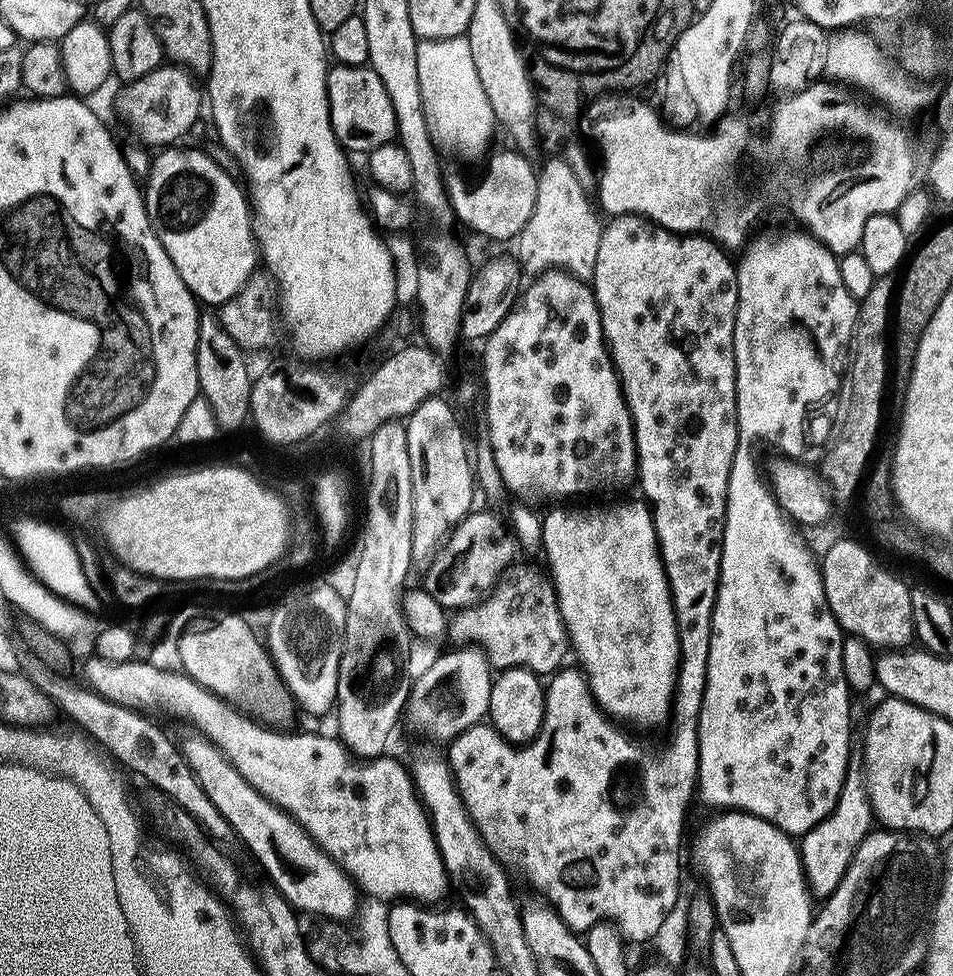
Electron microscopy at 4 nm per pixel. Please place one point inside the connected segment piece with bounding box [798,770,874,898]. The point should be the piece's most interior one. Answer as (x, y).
(826, 852)

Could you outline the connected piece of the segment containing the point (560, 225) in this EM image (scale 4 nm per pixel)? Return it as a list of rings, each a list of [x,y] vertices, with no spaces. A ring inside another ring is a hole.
[[[565,157],[545,162],[537,171],[538,197],[530,221],[516,238],[517,259],[525,273],[538,274],[549,268],[563,268],[579,280],[591,281],[597,261],[603,223],[588,200],[586,188]]]

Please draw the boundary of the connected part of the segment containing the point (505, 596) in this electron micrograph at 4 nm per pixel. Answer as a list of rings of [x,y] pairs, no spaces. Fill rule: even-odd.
[[[514,564],[504,573],[491,595],[472,608],[461,609],[449,623],[449,639],[456,644],[475,644],[483,648],[493,669],[526,668],[537,676],[550,676],[563,667],[570,641],[564,619],[557,605],[556,588],[551,577],[543,570],[528,564]]]

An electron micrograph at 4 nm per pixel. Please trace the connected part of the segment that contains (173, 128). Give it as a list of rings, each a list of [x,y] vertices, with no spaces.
[[[171,62],[154,69],[141,80],[125,83],[116,100],[120,116],[132,127],[132,132],[144,144],[172,146],[196,124],[202,108],[202,88],[196,85],[197,77],[186,68]]]

